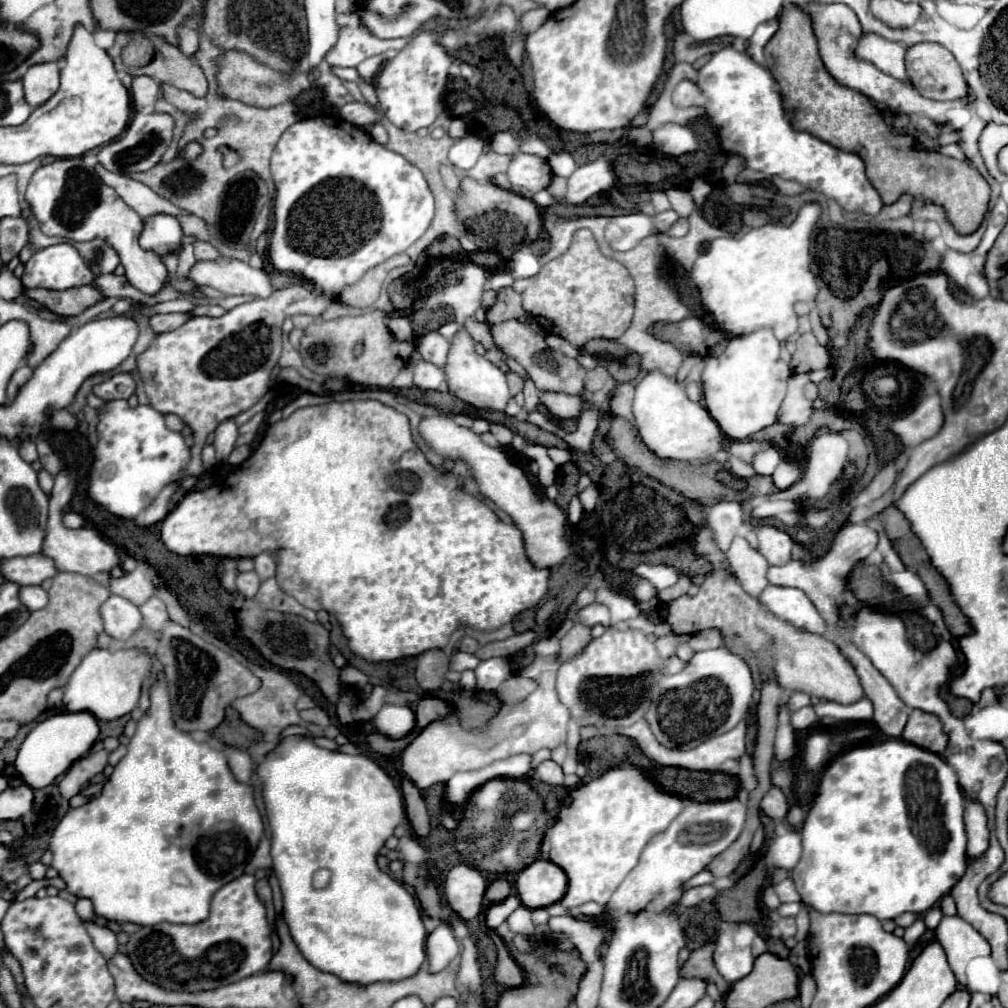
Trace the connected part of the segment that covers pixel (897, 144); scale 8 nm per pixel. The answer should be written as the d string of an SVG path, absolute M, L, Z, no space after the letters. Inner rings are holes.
M797 6L783 8L779 14L779 30L765 46L767 68L781 84L785 96L785 112L791 118L793 128L813 134L815 138L857 154L865 162L865 172L885 204L895 202L903 192L943 204L951 224L961 234L971 234L979 228L985 212L991 188L985 178L971 168L969 162L945 156L937 150L919 150L913 136L897 132L885 122L885 116L875 104L859 90L837 84L819 58L817 38L813 34L811 18ZM799 106L799 114L795 108Z

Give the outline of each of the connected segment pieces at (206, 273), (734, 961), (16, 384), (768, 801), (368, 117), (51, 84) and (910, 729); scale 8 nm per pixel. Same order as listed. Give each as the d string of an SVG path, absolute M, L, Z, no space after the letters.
M233 258L197 260L189 270L189 280L197 286L211 286L223 294L251 294L265 298L273 292L265 272Z
M721 932L717 936L713 962L729 984L733 984L733 980L739 980L741 976L747 976L753 970L753 960L755 956L751 954L749 948L741 948L741 950L735 948L731 934Z
M21 366L21 368L13 374L13 378L11 378L11 382L9 382L9 388L7 388L7 398L9 398L11 402L15 400L19 388L31 378L31 374L33 374L33 370L31 370L29 366Z
M771 786L771 790L761 800L761 810L769 818L773 818L775 822L781 822L781 820L785 820L787 812L789 812L789 802L787 802L785 794L777 786Z
M349 102L349 104L341 106L339 108L339 116L345 122L351 122L355 126L365 126L365 124L373 124L373 122L381 120L381 116L373 110L373 106L359 104L359 102Z
M41 62L33 64L27 74L23 76L25 86L25 100L37 108L57 92L59 88L59 64L57 62Z
M915 710L915 714L909 716L909 722L901 736L903 740L917 744L921 748L929 748L931 752L937 752L937 754L943 754L947 746L947 736L941 728L939 718L921 710Z

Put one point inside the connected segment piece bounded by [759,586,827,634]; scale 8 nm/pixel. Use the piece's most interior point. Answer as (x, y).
(791, 604)

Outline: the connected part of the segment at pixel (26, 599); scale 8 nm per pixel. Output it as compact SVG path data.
M21 586L19 600L27 610L39 610L47 604L47 592L41 586Z

